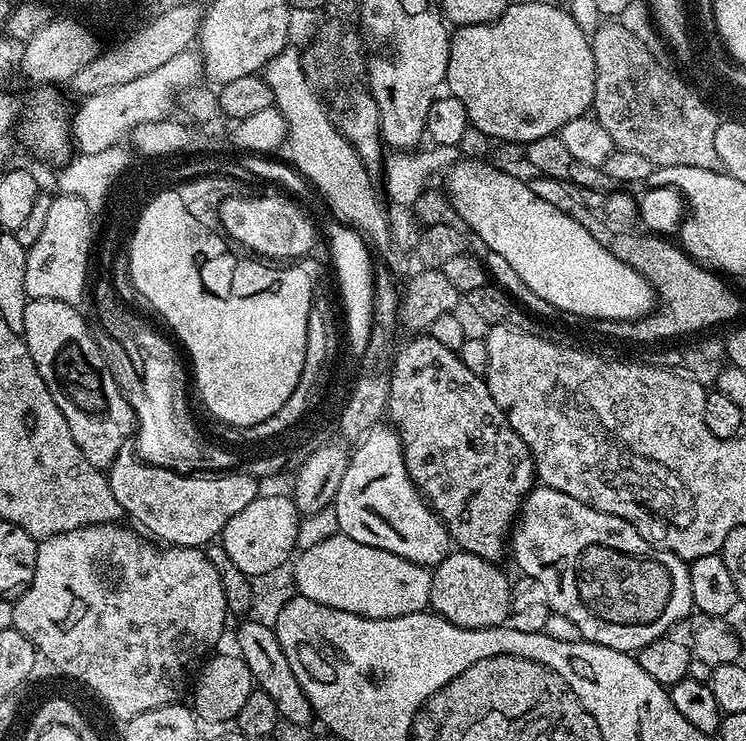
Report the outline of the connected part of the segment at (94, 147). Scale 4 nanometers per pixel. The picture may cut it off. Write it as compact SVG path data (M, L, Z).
M189 50L170 58L162 66L150 70L150 74L142 74L142 78L134 78L134 82L125 82L123 86L110 86L110 90L102 90L93 96L85 96L79 101L80 109L70 116L70 140L80 154L94 155L102 150L119 145L128 138L139 123L167 120L173 115L177 95L199 85L202 80L202 61L199 51Z

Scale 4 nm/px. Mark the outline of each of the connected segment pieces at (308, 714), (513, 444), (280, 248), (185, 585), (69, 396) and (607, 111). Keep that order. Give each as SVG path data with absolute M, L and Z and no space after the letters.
M245 619L241 623L245 624L236 632L236 644L240 647L238 655L249 667L255 687L261 692L270 694L274 706L278 706L281 721L287 722L289 720L292 724L313 723L312 703L310 698L306 698L298 678L293 674L291 666L286 662L286 654L278 642L275 627L268 625L267 628L266 625L259 624L258 621L252 619Z
M416 334L408 339L412 340L406 341L397 350L396 357L392 360L392 372L390 371L388 376L390 394L388 395L388 411L386 413L387 419L394 425L395 431L400 433L400 445L404 448L406 470L412 481L416 483L416 489L420 491L420 495L440 515L440 521L448 528L455 547L459 551L478 554L478 558L486 558L493 562L503 561L503 556L506 556L510 548L510 533L520 515L520 505L523 504L524 497L532 491L537 483L536 463L532 461L532 455L526 446L526 442L522 442L522 438L512 429L506 414L498 406L498 402L494 402L494 398L488 389L487 379L484 376L474 374L474 370L469 370L466 367L466 362L462 362L455 351L445 348L429 334Z
M233 194L223 200L218 212L219 227L230 240L232 238L246 246L254 251L251 253L255 255L272 260L309 255L313 244L318 240L318 234L305 214L294 203L280 196L260 198L238 196Z
M120 527L79 528L47 536L44 540L39 541L36 546L34 578L28 583L28 587L15 597L12 627L18 629L23 636L27 632L42 632L42 640L46 638L50 642L50 646L56 648L52 652L60 652L60 660L56 658L54 662L57 666L57 673L64 674L65 672L70 679L77 685L83 686L89 693L94 691L96 684L90 686L90 682L87 681L96 682L98 680L98 694L95 699L104 702L105 706L120 719L120 722L127 722L138 714L146 714L146 710L154 710L158 706L166 706L181 699L180 687L184 684L184 671L187 670L188 663L195 656L202 655L207 648L212 648L219 642L220 635L224 632L224 623L230 620L230 613L226 606L226 594L222 590L222 578L218 578L218 570L214 570L207 551L198 548L164 546L159 552L158 549L151 548L147 544L149 541L143 535L135 536L134 533L127 532L126 529Z
M29 299L22 335L30 350L30 358L34 358L34 366L38 366L38 374L42 374L42 382L46 382L46 390L50 390L50 398L58 402L58 410L62 410L62 418L66 418L66 426L70 426L74 442L78 442L78 450L86 454L86 462L90 462L90 466L107 470L118 450L122 450L122 446L129 443L133 435L134 413L124 396L121 381L112 377L95 338L88 333L88 324L80 310L77 305L66 302Z
M602 24L590 36L592 42L592 53L594 54L594 98L592 99L591 111L594 113L596 120L602 122L602 126L606 126L607 132L610 133L613 145L622 150L634 150L634 154L642 154L642 158L650 158L650 162L657 168L665 168L666 166L698 166L698 170L714 170L715 172L724 171L722 166L722 158L718 158L718 150L714 146L714 134L716 133L717 111L704 108L699 100L696 100L683 84L677 83L672 76L665 75L664 71L653 64L649 60L647 51L641 47L637 47L635 40L628 36L627 32L621 31L621 28L606 28Z

